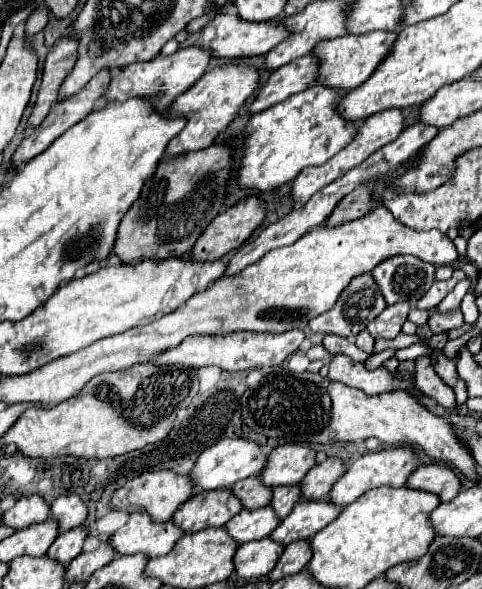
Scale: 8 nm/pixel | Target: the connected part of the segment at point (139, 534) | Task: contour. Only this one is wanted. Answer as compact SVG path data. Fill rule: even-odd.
M136 512L130 514L130 520L108 538L108 544L122 556L144 554L148 558L158 558L168 554L180 536L180 528L174 528L170 520L156 524L148 514Z

